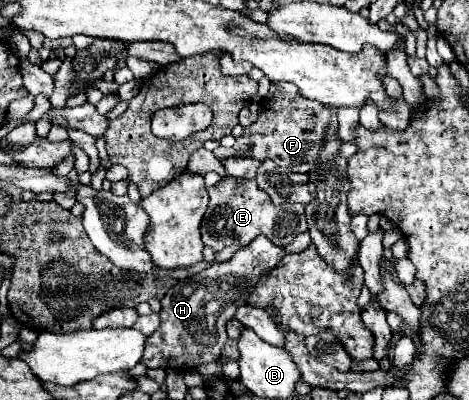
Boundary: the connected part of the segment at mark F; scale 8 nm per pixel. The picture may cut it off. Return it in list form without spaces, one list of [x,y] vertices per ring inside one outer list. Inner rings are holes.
[[[274,82],[270,88],[270,94],[260,104],[260,114],[256,124],[250,124],[244,128],[244,134],[236,140],[232,148],[216,148],[214,156],[222,162],[226,158],[236,156],[248,156],[256,160],[270,158],[278,166],[290,168],[294,172],[310,172],[314,166],[314,160],[318,158],[318,148],[324,132],[328,132],[332,108],[326,108],[324,104],[310,102],[304,96],[298,94],[298,86],[290,82]]]

